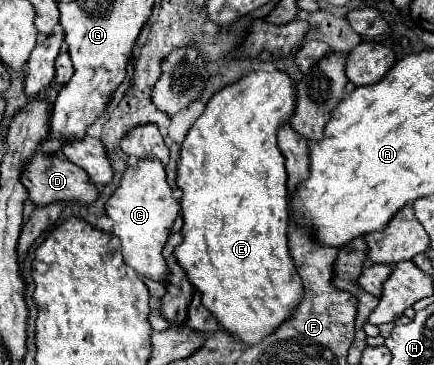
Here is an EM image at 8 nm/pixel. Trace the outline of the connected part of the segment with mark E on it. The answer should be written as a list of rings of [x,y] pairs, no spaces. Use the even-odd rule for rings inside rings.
[[[253,70],[247,76],[239,78],[237,82],[225,86],[223,90],[219,90],[209,102],[205,112],[197,118],[197,122],[193,124],[193,128],[189,130],[187,138],[181,144],[181,160],[177,164],[177,184],[183,190],[181,196],[181,214],[183,214],[183,242],[175,248],[175,258],[181,264],[181,268],[187,272],[191,284],[201,292],[201,300],[203,306],[207,310],[211,310],[211,314],[219,320],[219,324],[229,330],[231,334],[235,334],[237,338],[241,338],[247,344],[259,344],[271,330],[275,330],[281,322],[285,322],[291,316],[293,306],[299,304],[299,300],[303,298],[303,286],[301,286],[301,278],[297,274],[293,256],[289,252],[289,240],[287,240],[287,224],[289,224],[289,194],[287,194],[287,172],[285,172],[285,158],[277,146],[277,132],[283,124],[287,124],[291,120],[291,116],[295,114],[295,80],[283,72],[283,70],[273,70],[273,72],[265,72],[265,70]],[[249,94],[257,94],[259,96],[259,104],[255,104],[255,100],[247,100],[251,98]]]

